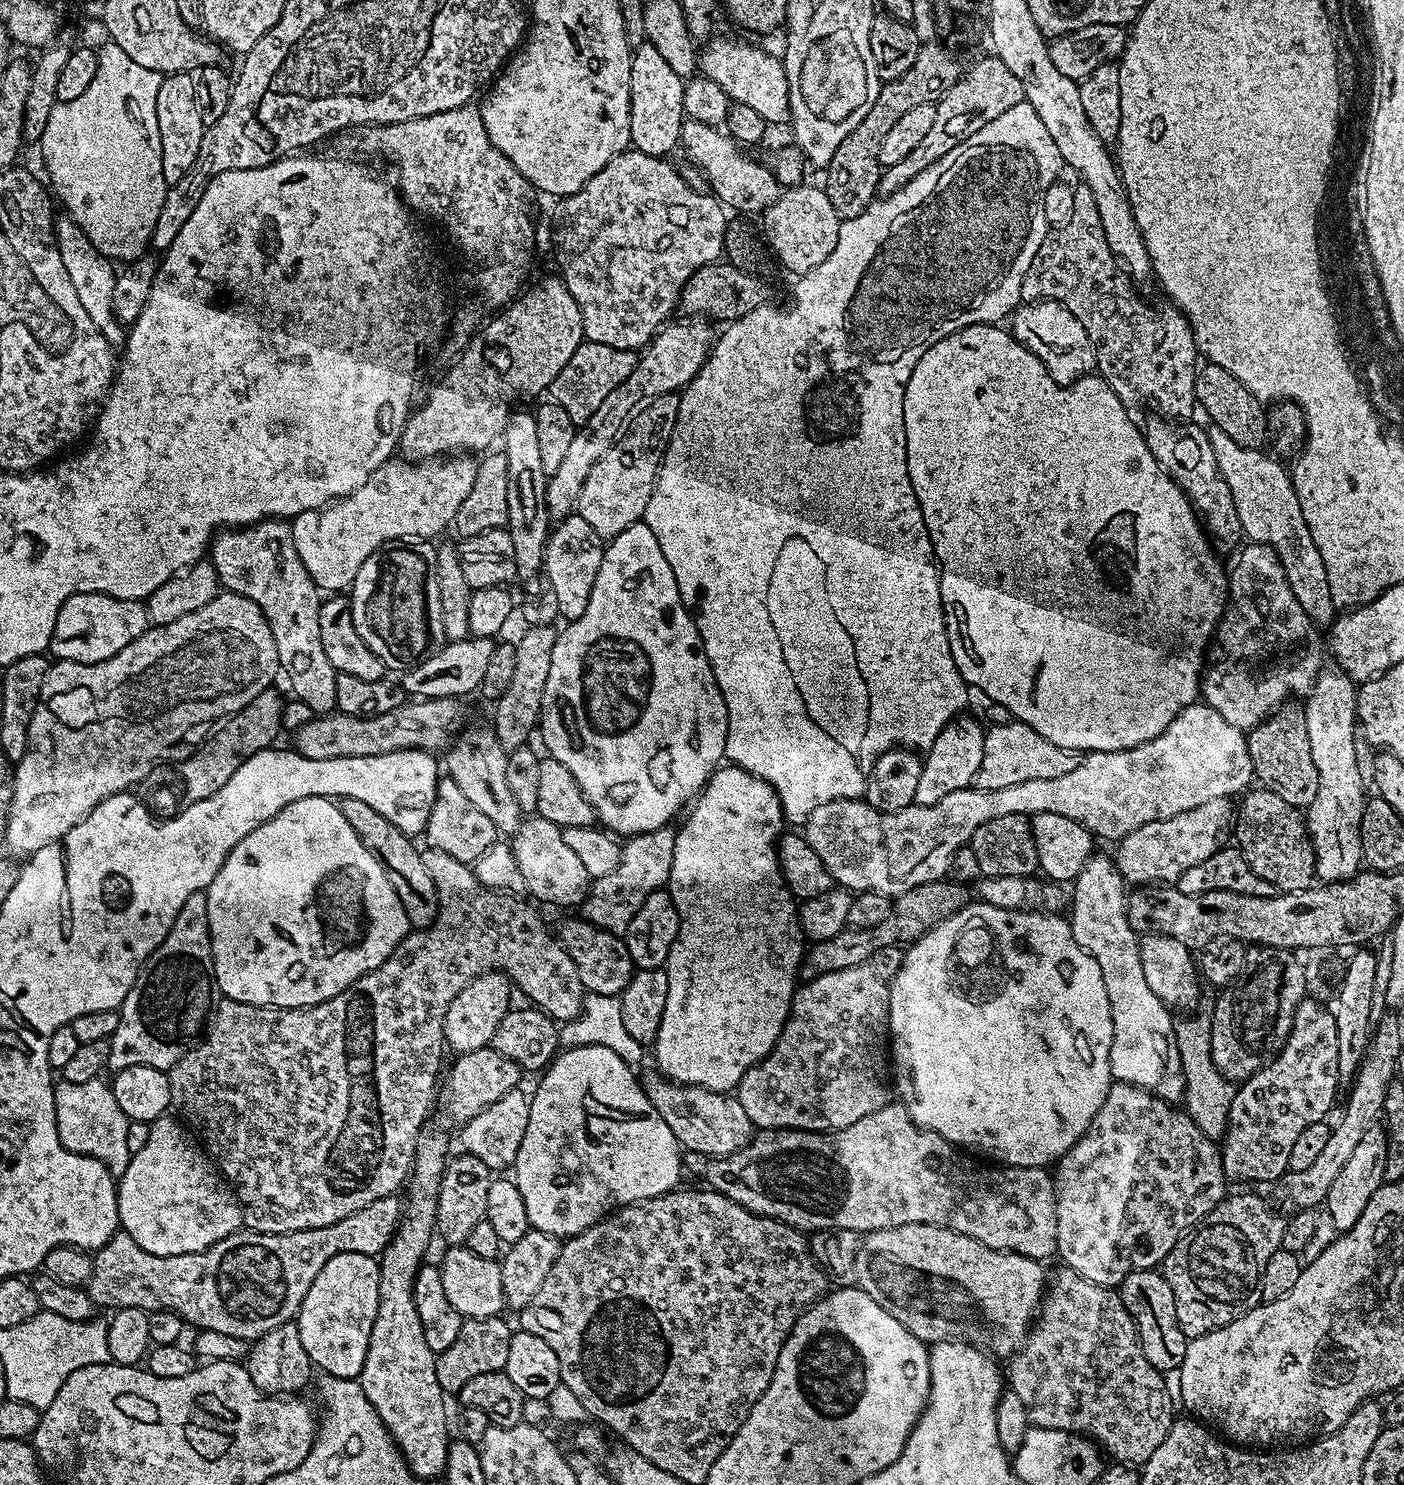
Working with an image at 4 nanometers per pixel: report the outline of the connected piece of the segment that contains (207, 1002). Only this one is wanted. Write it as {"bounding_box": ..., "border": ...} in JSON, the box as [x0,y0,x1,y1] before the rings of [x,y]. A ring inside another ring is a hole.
{"bounding_box":[108,891,218,1073],"border":[[[207,891],[195,892],[186,898],[182,910],[174,918],[174,926],[166,938],[150,954],[148,961],[140,968],[130,994],[119,1006],[120,1021],[110,1041],[110,1062],[108,1068],[113,1073],[126,1070],[126,1066],[154,1066],[169,1069],[175,1066],[191,1048],[200,1043],[210,1017],[218,1003],[218,989],[212,957],[212,935],[208,925]]]}

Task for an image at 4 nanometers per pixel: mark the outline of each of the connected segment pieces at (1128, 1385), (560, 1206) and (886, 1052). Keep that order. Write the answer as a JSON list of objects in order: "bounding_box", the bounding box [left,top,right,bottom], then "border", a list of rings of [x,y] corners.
[{"bounding_box":[1006,1267,1174,1466],"border":[[[1059,1267],[1054,1269],[1053,1272],[1051,1269],[1050,1275],[1047,1277],[1046,1291],[1038,1309],[1038,1319],[1029,1331],[1028,1339],[1020,1345],[1017,1351],[1012,1353],[1007,1361],[1007,1364],[1009,1363],[1008,1372],[1006,1368],[1007,1387],[1014,1394],[1018,1394],[1019,1400],[1021,1400],[1028,1415],[1029,1425],[1037,1428],[1049,1428],[1050,1430],[1061,1428],[1067,1432],[1078,1432],[1081,1436],[1091,1437],[1091,1439],[1097,1441],[1099,1447],[1109,1457],[1111,1457],[1110,1455],[1113,1456],[1111,1458],[1113,1461],[1129,1466],[1142,1466],[1150,1458],[1150,1454],[1154,1454],[1154,1450],[1158,1450],[1158,1446],[1162,1446],[1162,1438],[1166,1438],[1174,1419],[1174,1413],[1172,1413],[1174,1401],[1168,1393],[1168,1380],[1162,1375],[1160,1369],[1153,1366],[1146,1358],[1146,1354],[1140,1345],[1140,1335],[1136,1333],[1134,1318],[1126,1310],[1119,1291],[1116,1288],[1107,1288],[1101,1284],[1090,1282],[1086,1278],[1082,1278],[1082,1274],[1078,1274],[1073,1268]]]},{"bounding_box":[514,1046,682,1238],"border":[[[606,1046],[564,1048],[543,1069],[540,1085],[528,1102],[530,1118],[514,1165],[518,1194],[526,1202],[526,1218],[535,1231],[557,1238],[577,1236],[613,1210],[661,1196],[679,1185],[676,1183],[680,1180],[680,1168],[682,1172],[680,1144],[670,1126],[662,1122],[662,1114],[650,1102],[643,1083],[632,1072],[633,1065]]]},{"bounding_box":[734,964,894,1132],"border":[[[867,964],[850,966],[846,970],[834,970],[830,974],[822,974],[818,978],[801,983],[792,996],[792,1009],[788,1015],[786,1026],[776,1040],[770,1054],[759,1060],[736,1085],[734,1095],[742,1102],[742,1110],[746,1110],[746,1118],[757,1129],[765,1128],[793,1128],[803,1132],[837,1132],[840,1128],[858,1122],[858,1118],[866,1118],[866,1114],[874,1114],[874,1110],[882,1110],[893,1099],[894,1088],[890,1083],[890,1033],[888,1031],[888,1015],[890,1014],[889,985],[874,975]]]}]

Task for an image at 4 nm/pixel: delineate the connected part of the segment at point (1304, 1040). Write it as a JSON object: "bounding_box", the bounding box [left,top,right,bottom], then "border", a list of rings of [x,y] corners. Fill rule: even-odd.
{"bounding_box":[1220,998,1341,1181],"border":[[[1306,998],[1300,1003],[1298,1010],[1294,1010],[1292,1029],[1280,1053],[1233,1091],[1228,1126],[1224,1130],[1220,1153],[1224,1174],[1229,1181],[1279,1181],[1288,1171],[1290,1146],[1294,1146],[1298,1134],[1302,1134],[1306,1126],[1314,1126],[1325,1119],[1324,1115],[1331,1110],[1332,1103],[1336,1100],[1336,1087],[1341,1087],[1341,1084],[1338,1074],[1338,1026],[1334,1026],[1332,1009],[1327,1003],[1319,1004],[1312,998]]]}

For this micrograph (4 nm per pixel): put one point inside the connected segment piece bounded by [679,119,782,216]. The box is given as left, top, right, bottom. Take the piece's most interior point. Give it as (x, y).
(738, 182)

